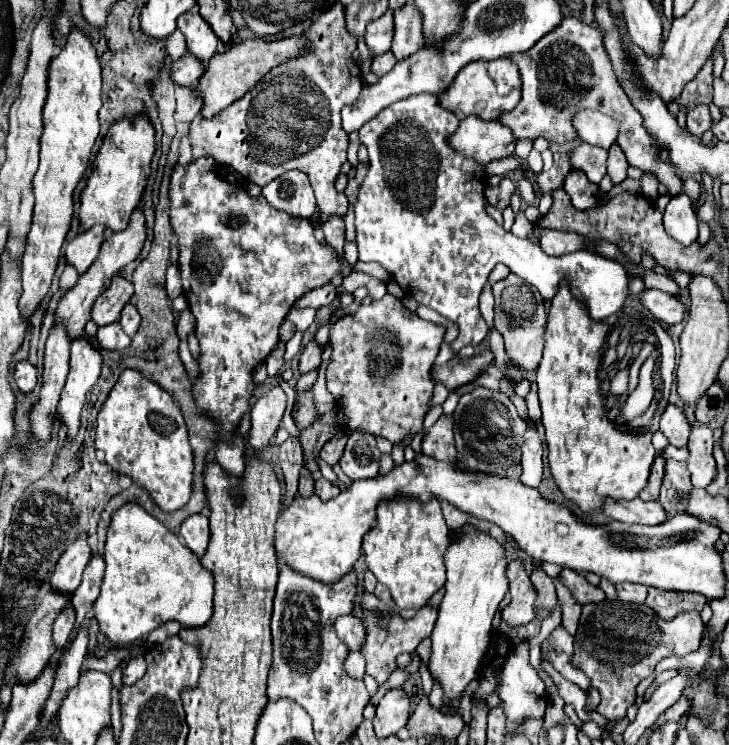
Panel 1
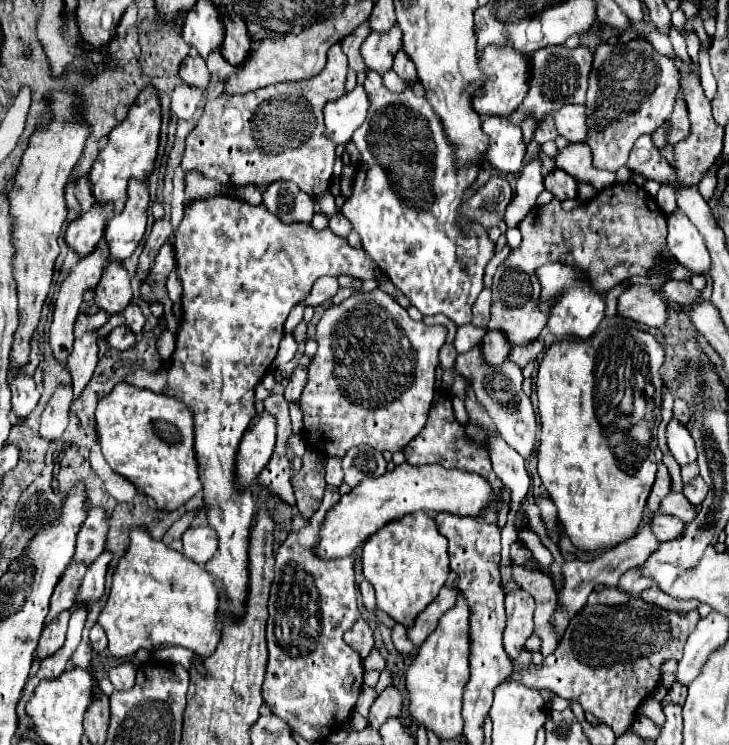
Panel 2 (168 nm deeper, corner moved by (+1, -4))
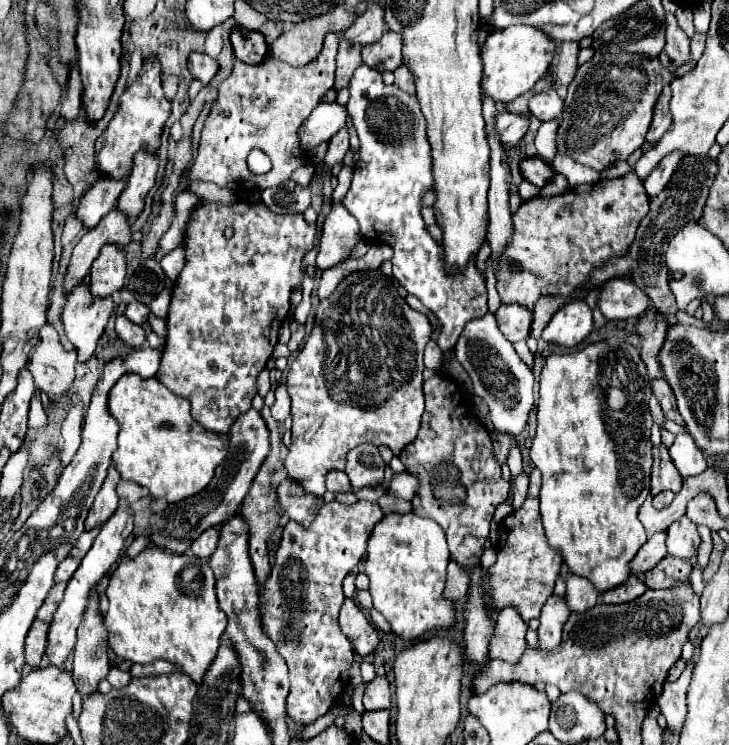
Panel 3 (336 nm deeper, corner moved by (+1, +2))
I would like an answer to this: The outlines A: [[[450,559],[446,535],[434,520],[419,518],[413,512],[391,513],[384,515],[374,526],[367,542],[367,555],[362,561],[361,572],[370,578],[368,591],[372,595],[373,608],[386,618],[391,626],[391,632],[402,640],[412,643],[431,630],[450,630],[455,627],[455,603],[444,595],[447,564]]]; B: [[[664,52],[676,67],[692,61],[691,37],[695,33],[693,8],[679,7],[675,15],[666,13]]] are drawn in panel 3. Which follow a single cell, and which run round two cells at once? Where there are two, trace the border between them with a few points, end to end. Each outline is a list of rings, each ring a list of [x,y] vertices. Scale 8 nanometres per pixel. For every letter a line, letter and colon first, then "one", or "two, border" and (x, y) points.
A: one
B: two, border (675, 15), (676, 23), (690, 37)

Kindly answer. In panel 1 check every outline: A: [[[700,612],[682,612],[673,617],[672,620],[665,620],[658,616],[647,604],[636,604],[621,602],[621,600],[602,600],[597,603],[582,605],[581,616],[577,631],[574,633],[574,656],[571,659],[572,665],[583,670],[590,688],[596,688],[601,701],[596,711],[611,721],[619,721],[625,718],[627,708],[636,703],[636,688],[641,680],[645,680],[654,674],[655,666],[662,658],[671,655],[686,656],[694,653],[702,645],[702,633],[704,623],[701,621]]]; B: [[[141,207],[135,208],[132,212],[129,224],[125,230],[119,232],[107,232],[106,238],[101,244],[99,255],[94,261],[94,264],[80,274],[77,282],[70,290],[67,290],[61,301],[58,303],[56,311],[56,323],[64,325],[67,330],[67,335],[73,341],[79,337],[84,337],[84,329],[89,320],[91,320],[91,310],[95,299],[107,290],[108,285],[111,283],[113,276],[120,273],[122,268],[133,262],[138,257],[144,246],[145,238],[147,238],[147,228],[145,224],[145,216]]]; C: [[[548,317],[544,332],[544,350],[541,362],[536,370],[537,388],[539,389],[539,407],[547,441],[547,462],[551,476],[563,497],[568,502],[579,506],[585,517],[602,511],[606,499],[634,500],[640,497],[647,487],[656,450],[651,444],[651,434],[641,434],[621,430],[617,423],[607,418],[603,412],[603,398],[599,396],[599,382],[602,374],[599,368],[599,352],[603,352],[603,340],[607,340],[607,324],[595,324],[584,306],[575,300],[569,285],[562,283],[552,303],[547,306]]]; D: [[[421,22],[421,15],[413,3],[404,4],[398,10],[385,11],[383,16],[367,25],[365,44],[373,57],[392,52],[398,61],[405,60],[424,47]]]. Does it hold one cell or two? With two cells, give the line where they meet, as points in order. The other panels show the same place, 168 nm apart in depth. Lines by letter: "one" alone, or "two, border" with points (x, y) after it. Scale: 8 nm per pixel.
A: one
B: one
C: one
D: two, border (392, 11), (394, 33), (390, 51)

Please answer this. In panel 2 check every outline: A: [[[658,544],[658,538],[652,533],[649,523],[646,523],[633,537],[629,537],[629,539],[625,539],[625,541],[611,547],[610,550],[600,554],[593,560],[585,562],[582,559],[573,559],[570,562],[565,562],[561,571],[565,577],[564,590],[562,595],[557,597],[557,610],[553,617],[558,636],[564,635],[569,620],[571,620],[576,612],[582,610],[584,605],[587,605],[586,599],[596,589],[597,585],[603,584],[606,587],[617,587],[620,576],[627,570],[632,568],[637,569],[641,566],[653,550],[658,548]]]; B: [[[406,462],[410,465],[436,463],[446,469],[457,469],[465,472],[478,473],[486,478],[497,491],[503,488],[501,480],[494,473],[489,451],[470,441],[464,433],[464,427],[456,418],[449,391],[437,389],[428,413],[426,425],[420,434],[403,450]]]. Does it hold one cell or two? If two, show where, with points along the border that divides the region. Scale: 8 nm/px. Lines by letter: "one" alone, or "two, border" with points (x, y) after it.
A: one
B: one

